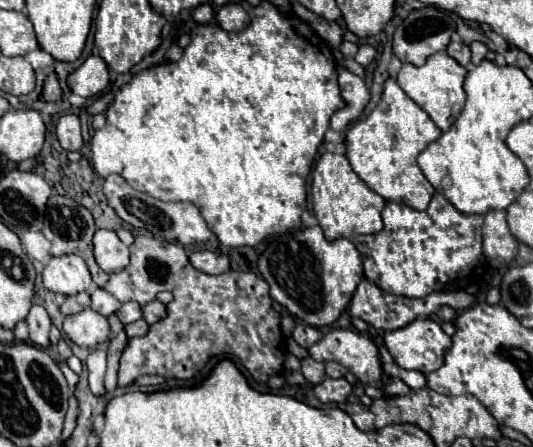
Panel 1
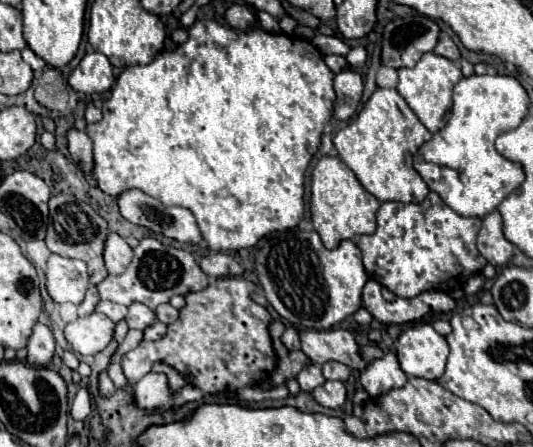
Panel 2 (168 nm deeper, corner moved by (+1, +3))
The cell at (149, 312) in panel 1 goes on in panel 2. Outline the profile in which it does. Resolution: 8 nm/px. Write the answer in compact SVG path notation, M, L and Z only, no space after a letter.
M170 304L158 306L158 308L154 310L154 314L156 314L156 318L158 318L160 322L164 322L164 324L172 324L172 322L178 320L178 310L172 308Z

